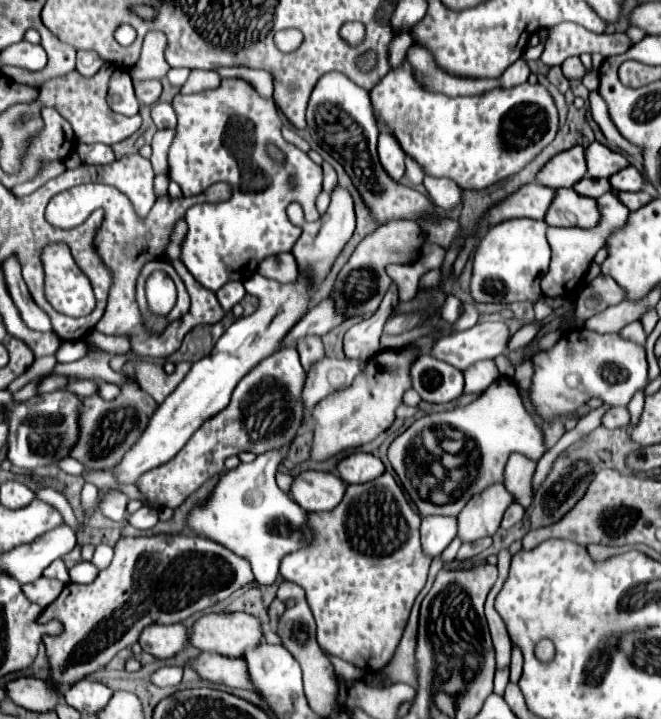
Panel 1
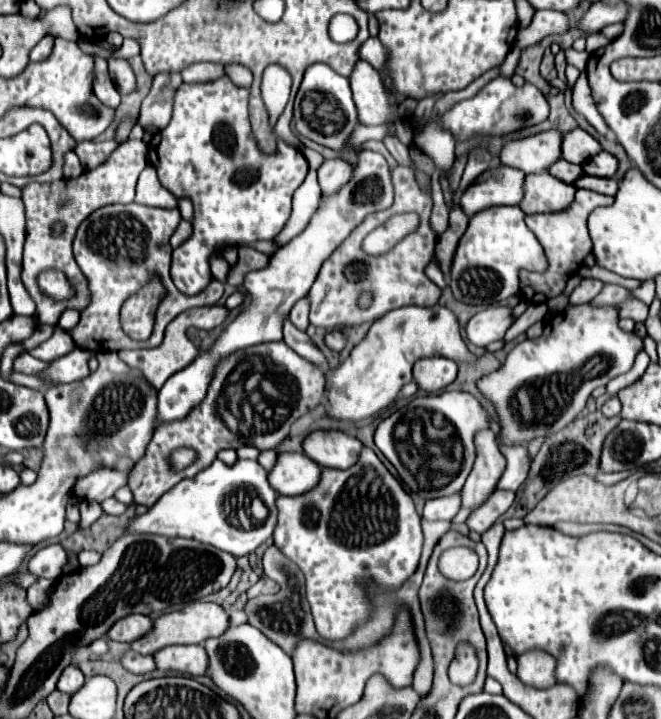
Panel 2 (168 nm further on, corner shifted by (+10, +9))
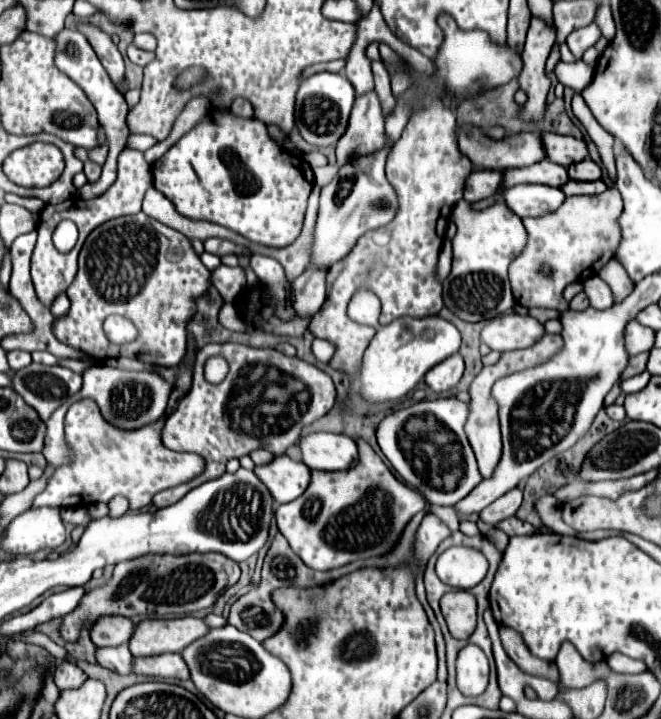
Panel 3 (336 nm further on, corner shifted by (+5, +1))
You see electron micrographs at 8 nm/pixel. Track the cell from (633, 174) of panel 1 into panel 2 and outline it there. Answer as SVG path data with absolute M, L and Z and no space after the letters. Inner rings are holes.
M600 151L600 153L596 153L594 157L590 157L588 161L584 161L582 171L584 171L586 175L612 177L612 175L616 173L616 167L618 167L616 157L612 157L612 155L606 153L606 151Z

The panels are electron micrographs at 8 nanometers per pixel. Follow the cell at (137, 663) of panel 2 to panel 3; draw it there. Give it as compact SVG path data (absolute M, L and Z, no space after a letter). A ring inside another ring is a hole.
M127 645L97 649L97 661L101 667L111 669L115 673L121 673L121 675L133 673L133 655L129 653Z

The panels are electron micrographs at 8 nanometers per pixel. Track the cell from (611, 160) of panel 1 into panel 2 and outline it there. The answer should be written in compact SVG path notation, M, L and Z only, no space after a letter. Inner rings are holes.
M580 127L562 135L562 159L570 163L582 163L598 151L602 151L600 143Z

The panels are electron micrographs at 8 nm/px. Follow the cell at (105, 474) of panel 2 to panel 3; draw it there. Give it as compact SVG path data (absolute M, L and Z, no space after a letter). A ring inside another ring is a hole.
M85 399L73 403L65 417L65 443L71 463L55 469L45 489L33 499L31 507L85 507L93 503L109 503L113 497L123 495L131 501L131 509L141 509L151 503L155 493L191 481L203 471L205 461L197 453L175 453L163 447L163 421L165 419L129 433L109 425L101 417L95 401Z

